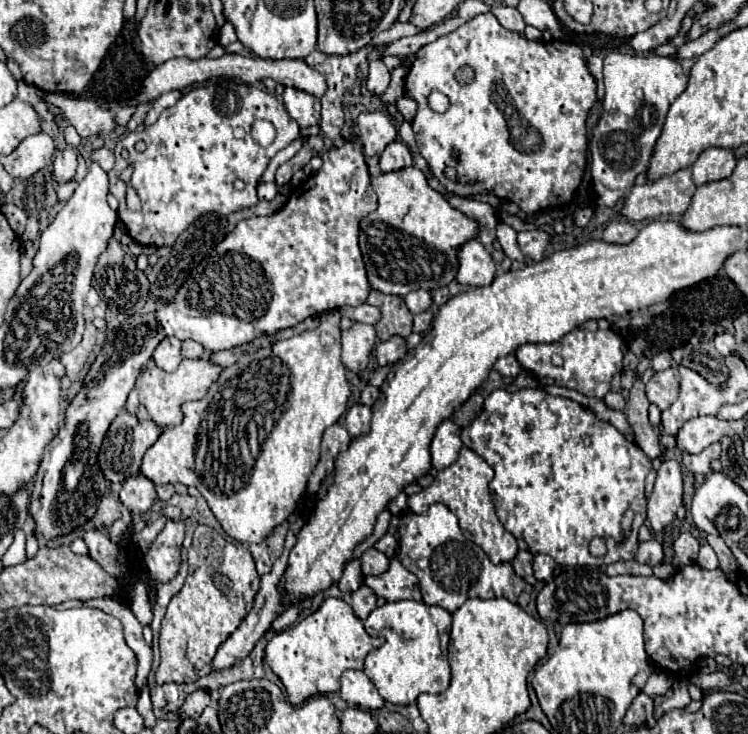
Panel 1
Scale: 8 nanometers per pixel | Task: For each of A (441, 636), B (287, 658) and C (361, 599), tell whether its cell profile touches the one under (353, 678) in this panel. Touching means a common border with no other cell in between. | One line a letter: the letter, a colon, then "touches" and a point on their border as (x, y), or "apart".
A: touches (375, 686)
B: touches (346, 670)
C: apart

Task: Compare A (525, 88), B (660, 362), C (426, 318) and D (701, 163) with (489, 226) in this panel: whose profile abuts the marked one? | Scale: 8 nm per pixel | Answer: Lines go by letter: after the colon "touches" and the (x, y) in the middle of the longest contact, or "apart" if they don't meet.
A: touches (464, 198)
B: apart
C: apart
D: apart

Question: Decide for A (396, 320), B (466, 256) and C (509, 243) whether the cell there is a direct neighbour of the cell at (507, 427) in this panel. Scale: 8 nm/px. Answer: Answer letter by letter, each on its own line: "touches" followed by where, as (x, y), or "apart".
A: apart
B: apart
C: apart

